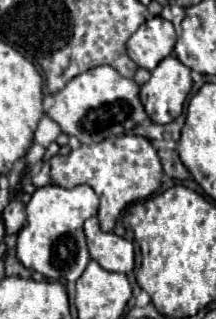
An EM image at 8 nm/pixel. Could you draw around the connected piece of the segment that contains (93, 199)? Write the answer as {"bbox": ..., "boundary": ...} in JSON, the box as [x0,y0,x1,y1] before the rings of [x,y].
{"bbox":[16,186,98,282],"boundary":[[[60,186],[38,188],[28,206],[28,222],[18,232],[16,258],[28,270],[40,272],[48,280],[76,282],[90,262],[90,254],[84,238],[84,222],[98,212],[98,196],[90,186],[76,186],[72,190]]]}

